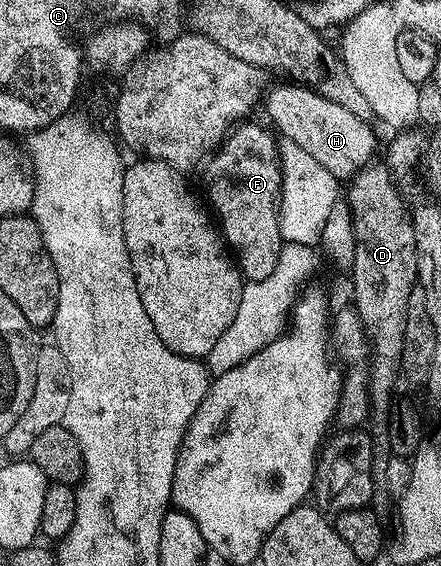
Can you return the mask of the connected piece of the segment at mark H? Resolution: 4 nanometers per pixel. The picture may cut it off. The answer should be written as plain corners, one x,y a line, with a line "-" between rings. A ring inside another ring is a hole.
295,83
285,84
265,94
264,105
266,103
266,113
270,116
269,124
279,134
282,132
289,144
296,144
301,150
308,151
317,163
327,171
332,171
334,177
353,177
356,170
373,158
370,156
378,141
369,129
371,126
352,115
347,108
340,107
339,103
322,97
313,88

